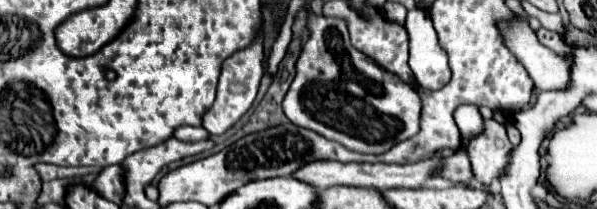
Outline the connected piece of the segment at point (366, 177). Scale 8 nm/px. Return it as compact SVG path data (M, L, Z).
M439 158L433 160L423 160L417 164L405 164L405 166L397 166L397 164L357 164L357 162L337 162L337 160L313 160L307 162L305 166L301 166L297 172L293 172L293 178L315 186L317 190L325 190L331 186L357 186L357 188L377 188L381 192L389 190L389 188L411 188L411 186L403 186L403 184L419 184L423 186L425 180L429 178L429 168L433 168L433 164L437 164Z

